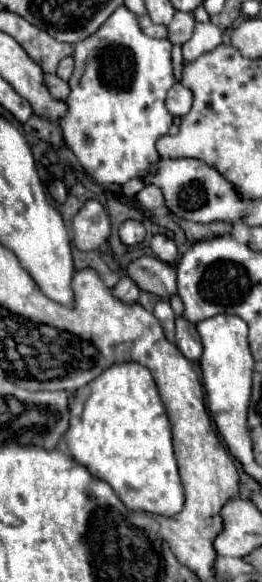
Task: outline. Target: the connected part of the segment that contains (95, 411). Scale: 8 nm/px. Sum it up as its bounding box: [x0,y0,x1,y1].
[64,362,184,516]

